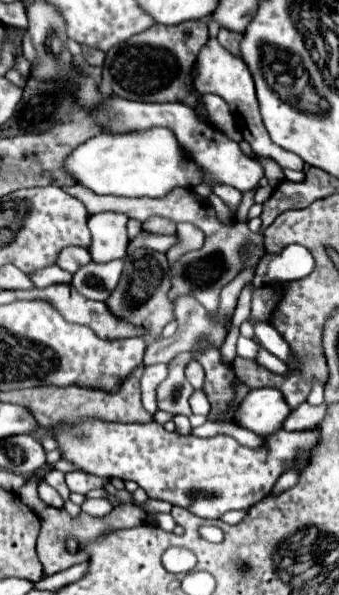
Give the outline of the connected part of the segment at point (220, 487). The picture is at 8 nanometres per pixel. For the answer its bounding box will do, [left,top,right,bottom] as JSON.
[34,419,320,519]

